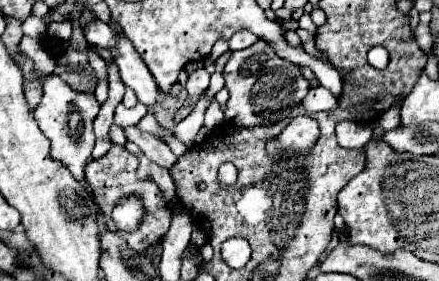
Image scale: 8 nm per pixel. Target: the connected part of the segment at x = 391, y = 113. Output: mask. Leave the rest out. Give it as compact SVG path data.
M402 96L380 116L380 128L382 130L392 130L396 126L400 126L400 116L398 116L398 110L400 110L400 102L402 102Z

